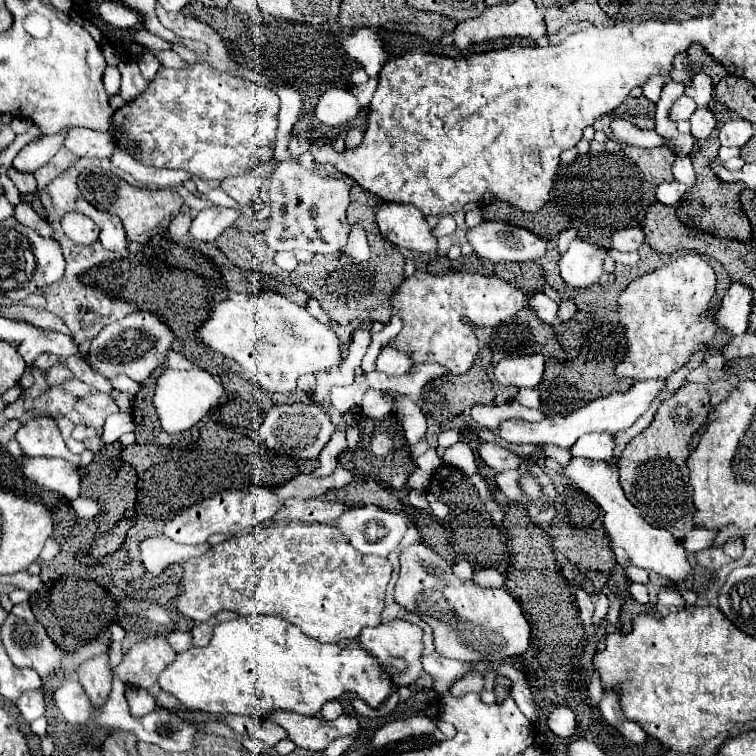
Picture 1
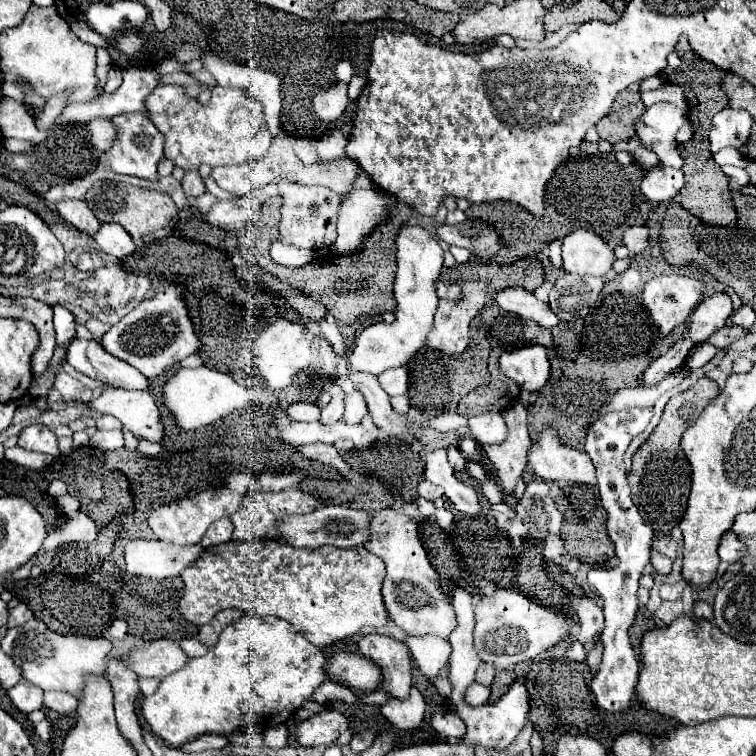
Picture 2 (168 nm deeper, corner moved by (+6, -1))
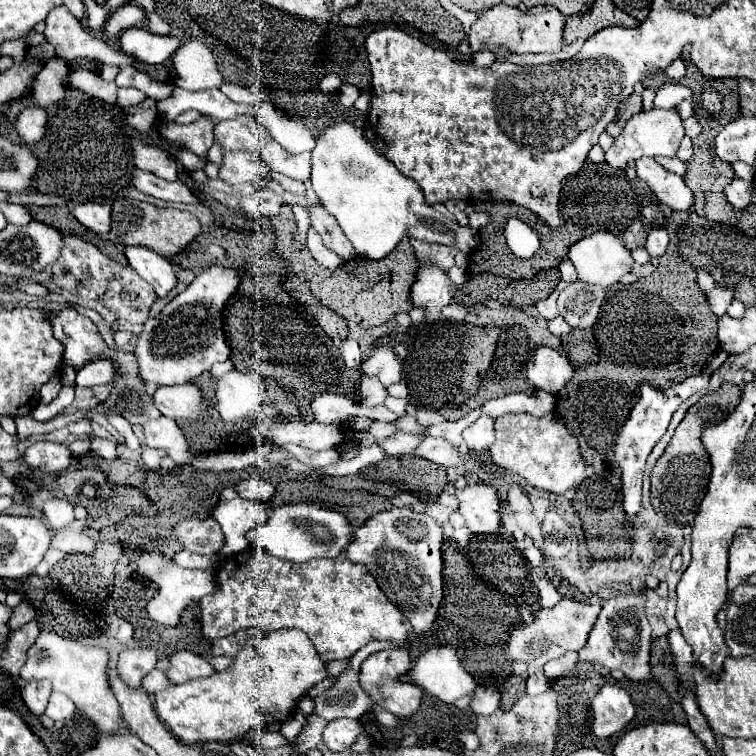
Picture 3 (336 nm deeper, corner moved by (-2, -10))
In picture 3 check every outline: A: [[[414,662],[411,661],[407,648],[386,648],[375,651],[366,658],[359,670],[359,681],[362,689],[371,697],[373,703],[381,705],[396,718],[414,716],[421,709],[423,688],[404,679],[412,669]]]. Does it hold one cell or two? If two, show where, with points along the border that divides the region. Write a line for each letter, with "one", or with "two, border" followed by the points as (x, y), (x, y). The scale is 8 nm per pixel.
A: one

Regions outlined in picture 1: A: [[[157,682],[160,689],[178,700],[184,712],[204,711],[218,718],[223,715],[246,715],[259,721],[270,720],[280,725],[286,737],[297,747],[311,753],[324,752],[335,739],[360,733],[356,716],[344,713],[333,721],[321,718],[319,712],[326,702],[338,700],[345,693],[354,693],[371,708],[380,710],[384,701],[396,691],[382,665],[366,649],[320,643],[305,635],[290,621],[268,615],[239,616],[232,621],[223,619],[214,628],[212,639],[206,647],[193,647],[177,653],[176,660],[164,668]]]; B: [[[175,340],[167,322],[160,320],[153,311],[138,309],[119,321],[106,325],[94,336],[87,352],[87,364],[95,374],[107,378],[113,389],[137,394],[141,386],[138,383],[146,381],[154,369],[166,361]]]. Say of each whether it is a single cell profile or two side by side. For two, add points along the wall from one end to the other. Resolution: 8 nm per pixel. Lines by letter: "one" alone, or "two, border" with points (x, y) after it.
A: two, border (318, 715), (301, 714), (279, 709), (272, 712), (267, 719)
B: two, border (107, 378), (112, 377), (116, 373), (125, 373), (137, 383)

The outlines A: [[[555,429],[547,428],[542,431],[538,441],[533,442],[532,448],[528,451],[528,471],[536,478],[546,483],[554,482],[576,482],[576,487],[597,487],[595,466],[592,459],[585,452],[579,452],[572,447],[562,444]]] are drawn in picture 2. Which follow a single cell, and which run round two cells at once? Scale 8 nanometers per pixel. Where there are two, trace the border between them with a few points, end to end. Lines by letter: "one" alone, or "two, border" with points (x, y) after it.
A: one

